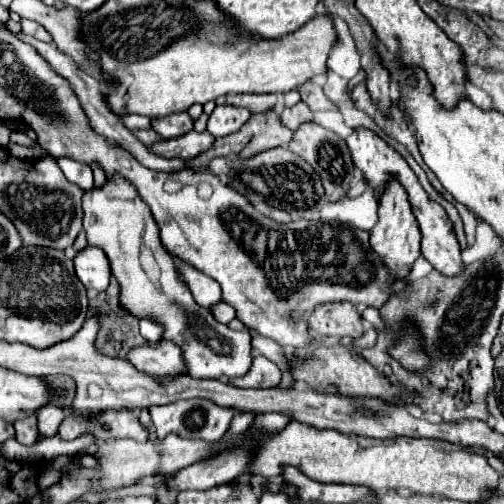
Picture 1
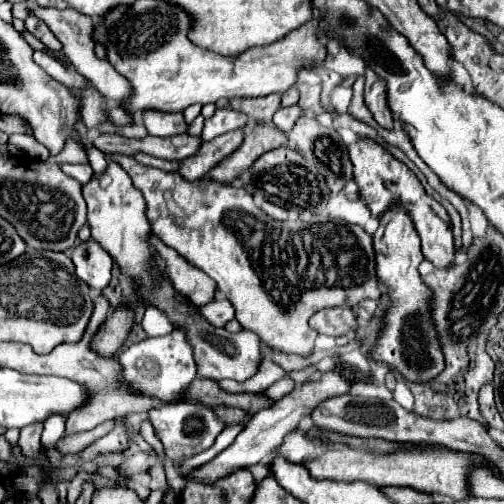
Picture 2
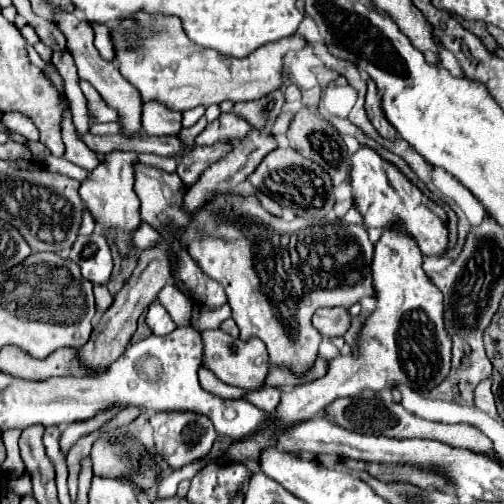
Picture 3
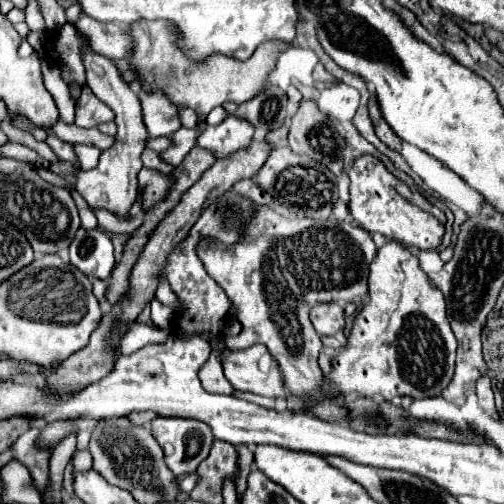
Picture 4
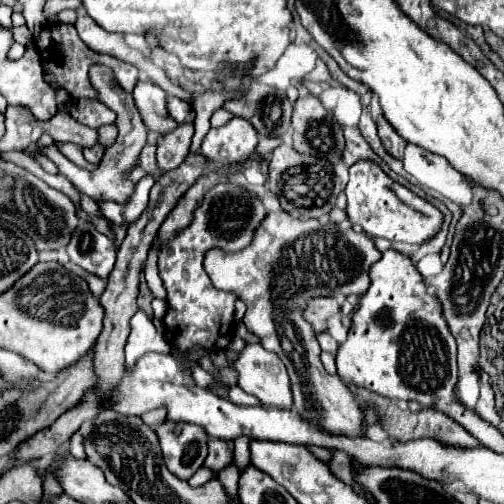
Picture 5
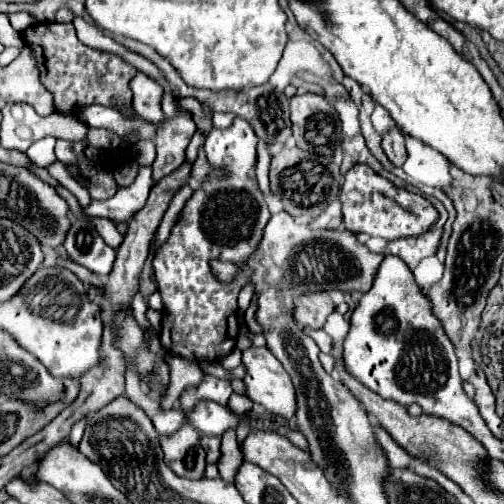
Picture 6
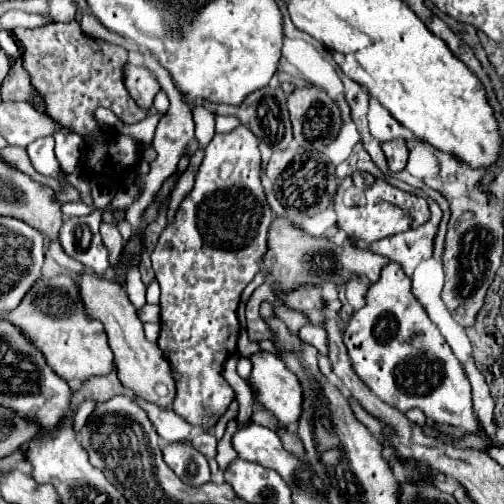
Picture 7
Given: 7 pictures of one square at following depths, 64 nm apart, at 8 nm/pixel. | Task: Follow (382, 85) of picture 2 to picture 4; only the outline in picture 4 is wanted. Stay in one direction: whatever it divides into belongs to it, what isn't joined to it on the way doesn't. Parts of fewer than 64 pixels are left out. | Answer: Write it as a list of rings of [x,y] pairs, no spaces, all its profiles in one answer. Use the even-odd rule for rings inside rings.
[[[372,94],[370,100],[368,100],[368,112],[370,112],[370,118],[372,118],[372,124],[376,128],[376,136],[386,144],[390,146],[392,150],[398,150],[400,152],[400,144],[402,140],[396,136],[396,132],[386,124],[386,120],[382,118],[382,112],[380,112],[380,106],[378,106],[378,100],[376,96]]]

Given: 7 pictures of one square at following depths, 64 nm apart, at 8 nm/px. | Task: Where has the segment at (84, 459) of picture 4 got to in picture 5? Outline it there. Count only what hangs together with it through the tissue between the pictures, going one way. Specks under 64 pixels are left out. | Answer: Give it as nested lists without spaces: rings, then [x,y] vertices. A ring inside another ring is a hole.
[[[76,432],[76,434],[72,436],[72,440],[70,440],[70,454],[76,456],[76,460],[88,458],[86,452],[84,452],[84,444],[82,444],[82,434],[80,434],[80,432]]]

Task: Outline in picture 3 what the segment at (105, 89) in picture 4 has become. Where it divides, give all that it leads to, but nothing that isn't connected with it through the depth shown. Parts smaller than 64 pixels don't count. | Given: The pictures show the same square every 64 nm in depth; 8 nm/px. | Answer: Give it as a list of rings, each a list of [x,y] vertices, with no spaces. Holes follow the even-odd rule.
[[[66,10],[54,12],[54,24],[56,24],[56,28],[66,38],[66,46],[68,46],[68,52],[72,54],[72,58],[76,62],[78,76],[84,78],[84,80],[88,80],[98,90],[98,94],[102,96],[102,100],[108,106],[112,106],[112,108],[118,110],[120,124],[124,128],[124,134],[128,134],[128,136],[140,134],[140,130],[142,130],[142,124],[140,124],[140,112],[142,112],[140,92],[136,92],[136,88],[132,88],[132,84],[128,80],[124,80],[124,76],[120,76],[120,72],[114,66],[114,62],[104,60],[98,54],[98,50],[94,48],[94,28],[92,28],[92,24],[88,20],[82,20],[78,14],[66,12]],[[112,152],[104,156],[104,162],[98,168],[94,168],[88,174],[88,180],[84,180],[80,186],[80,196],[86,202],[86,208],[90,210],[96,224],[104,228],[102,236],[114,242],[122,258],[128,258],[130,252],[134,250],[132,234],[142,224],[140,198],[134,192],[134,172],[132,172],[132,164],[136,162],[136,156],[138,154],[128,154],[128,152]]]

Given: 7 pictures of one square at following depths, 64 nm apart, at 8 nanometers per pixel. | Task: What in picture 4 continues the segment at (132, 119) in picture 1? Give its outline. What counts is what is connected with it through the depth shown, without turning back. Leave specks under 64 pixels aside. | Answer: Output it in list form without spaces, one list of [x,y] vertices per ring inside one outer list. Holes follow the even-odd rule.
[[[82,88],[82,96],[76,106],[76,124],[94,128],[108,120],[114,120],[114,112],[106,104],[102,104],[102,100],[98,100],[98,96],[90,88]]]

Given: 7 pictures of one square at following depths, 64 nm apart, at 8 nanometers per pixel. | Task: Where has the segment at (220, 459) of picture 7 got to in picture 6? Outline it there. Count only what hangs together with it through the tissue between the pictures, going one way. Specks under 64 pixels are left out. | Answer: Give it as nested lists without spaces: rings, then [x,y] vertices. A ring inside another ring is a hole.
[[[228,432],[222,438],[222,460],[220,460],[220,466],[218,466],[220,478],[224,482],[234,484],[234,476],[236,476],[242,460],[244,458],[242,458],[240,448],[238,448],[238,442],[236,442],[236,432]]]

